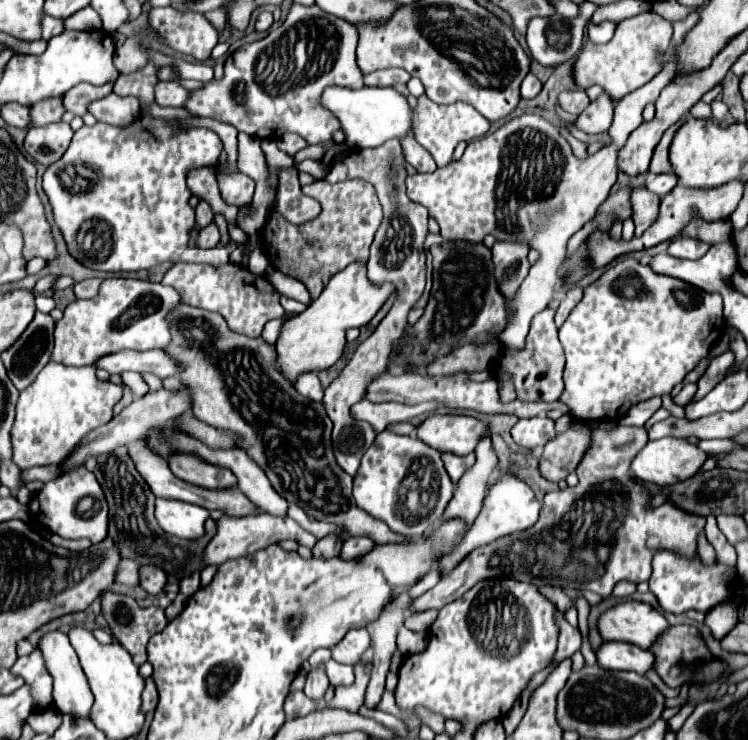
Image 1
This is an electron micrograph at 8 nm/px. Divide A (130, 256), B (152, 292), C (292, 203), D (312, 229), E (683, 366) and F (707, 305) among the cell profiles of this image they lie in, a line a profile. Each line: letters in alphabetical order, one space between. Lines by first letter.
A
B
C
D
E F

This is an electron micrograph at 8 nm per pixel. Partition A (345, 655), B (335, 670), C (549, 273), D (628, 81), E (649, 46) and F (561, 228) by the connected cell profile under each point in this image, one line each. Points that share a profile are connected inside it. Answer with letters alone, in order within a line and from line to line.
A
B
C F
D E

